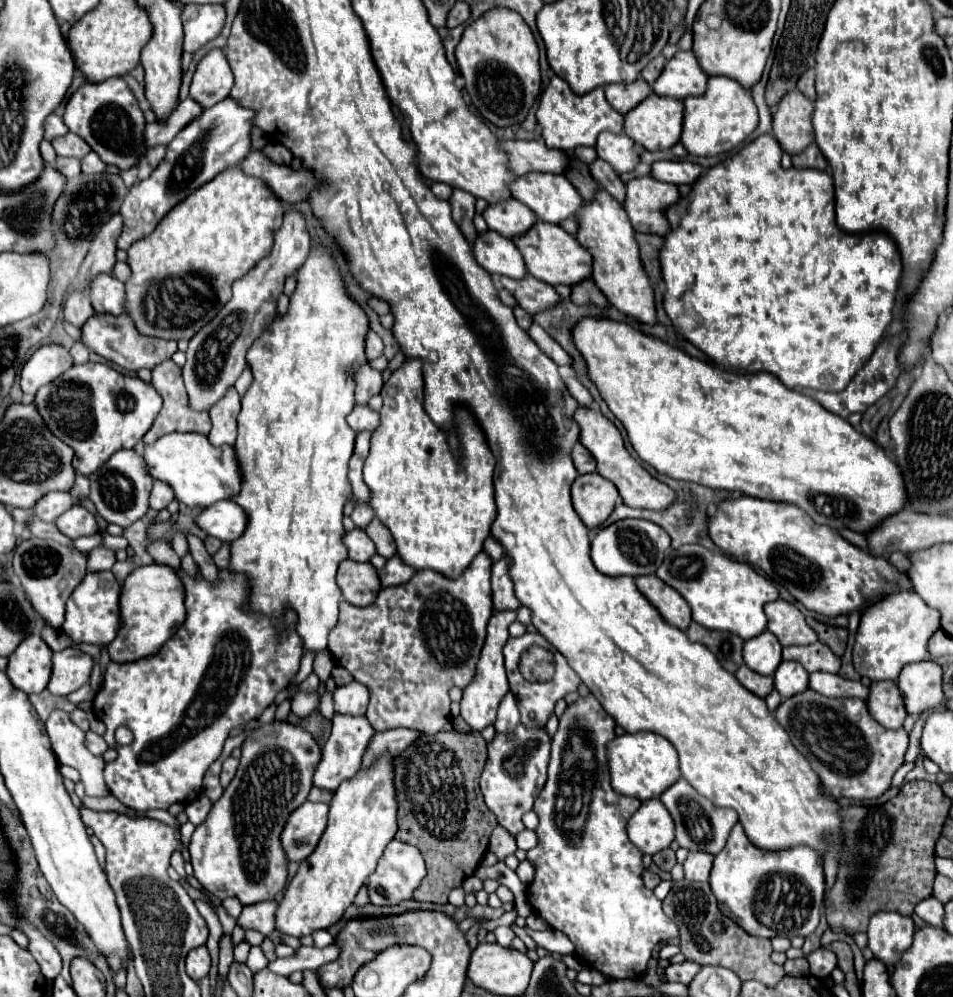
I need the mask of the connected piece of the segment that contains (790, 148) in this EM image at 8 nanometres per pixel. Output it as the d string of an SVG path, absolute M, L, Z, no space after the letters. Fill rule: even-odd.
M798 89L786 93L772 115L776 123L776 139L788 155L804 151L814 141L814 129L810 123L812 101Z

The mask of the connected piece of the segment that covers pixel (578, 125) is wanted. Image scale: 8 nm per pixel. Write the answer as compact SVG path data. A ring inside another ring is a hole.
M556 75L552 77L550 85L546 87L546 91L540 97L536 119L538 119L538 125L542 127L542 139L544 139L546 147L564 149L564 151L574 151L576 147L594 147L596 137L602 131L610 131L610 133L618 135L618 133L622 133L622 123L624 123L622 113L616 111L606 101L602 87L598 87L590 93L584 93L584 95L576 95L570 89L570 85Z

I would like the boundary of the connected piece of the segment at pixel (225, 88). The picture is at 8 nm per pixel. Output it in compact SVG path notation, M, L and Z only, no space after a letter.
M212 49L196 67L190 85L190 97L206 109L218 103L218 99L230 95L230 89L232 89L232 71L228 59L224 51Z

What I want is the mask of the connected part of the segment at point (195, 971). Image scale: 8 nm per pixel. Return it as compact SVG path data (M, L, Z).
M202 945L202 947L196 947L194 951L190 951L190 955L186 957L186 973L198 981L202 977L206 977L210 973L210 953L208 953L208 947Z

